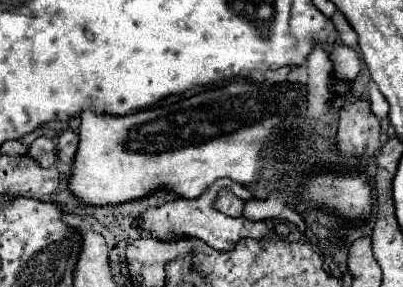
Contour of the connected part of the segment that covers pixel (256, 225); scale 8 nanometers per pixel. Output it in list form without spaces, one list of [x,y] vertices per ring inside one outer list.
[[[217,179],[197,199],[175,199],[175,201],[169,201],[165,205],[159,205],[159,207],[153,207],[153,209],[141,213],[143,223],[139,225],[139,229],[149,231],[153,237],[157,237],[161,241],[167,241],[167,239],[173,239],[173,237],[197,237],[217,251],[231,251],[245,237],[261,239],[267,233],[271,233],[271,223],[267,223],[267,221],[233,219],[233,217],[227,217],[223,213],[217,213],[213,209],[213,203],[215,203],[217,191],[221,187],[229,187],[241,199],[251,199],[251,193],[241,183],[235,183],[231,179]]]

